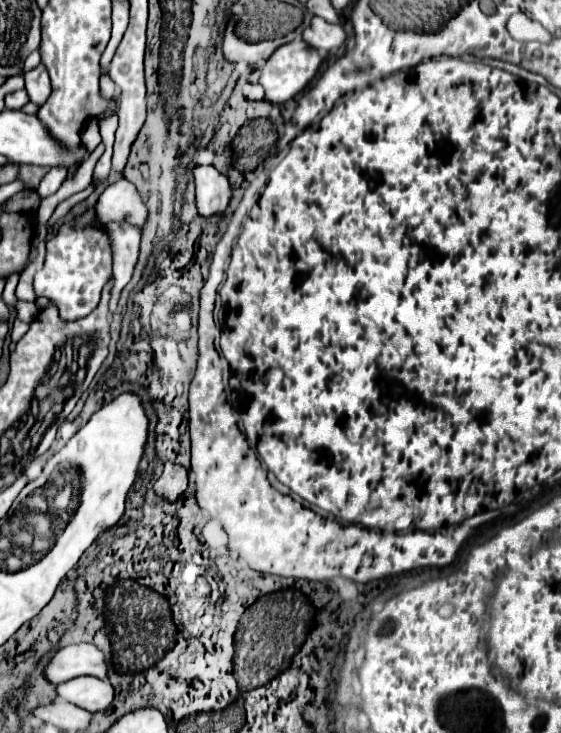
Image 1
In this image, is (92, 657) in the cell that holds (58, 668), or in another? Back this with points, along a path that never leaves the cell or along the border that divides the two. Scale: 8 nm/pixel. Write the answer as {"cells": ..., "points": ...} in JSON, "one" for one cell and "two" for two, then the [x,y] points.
{"cells":"one","points":[[75,660]]}

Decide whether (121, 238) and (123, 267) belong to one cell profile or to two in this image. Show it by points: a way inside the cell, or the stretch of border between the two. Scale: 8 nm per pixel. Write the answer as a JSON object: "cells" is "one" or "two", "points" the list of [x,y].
{"cells":"one","points":[[121,253]]}

